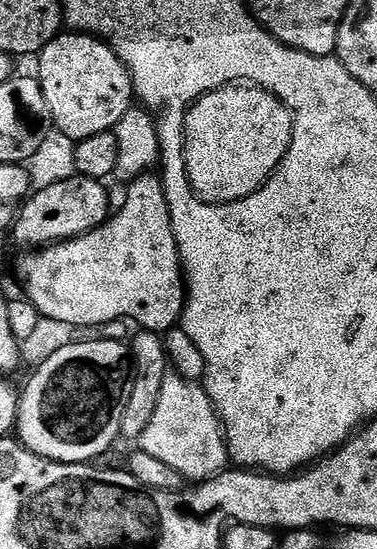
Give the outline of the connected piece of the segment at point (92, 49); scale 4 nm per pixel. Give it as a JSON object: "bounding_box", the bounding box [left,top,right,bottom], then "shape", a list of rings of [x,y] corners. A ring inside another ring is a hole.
{"bounding_box":[36,31,135,143],"shape":[[[63,31],[42,48],[36,61],[36,76],[44,91],[44,99],[48,99],[53,128],[75,143],[92,135],[111,132],[135,104],[134,81],[130,72],[109,44],[98,37]]]}

